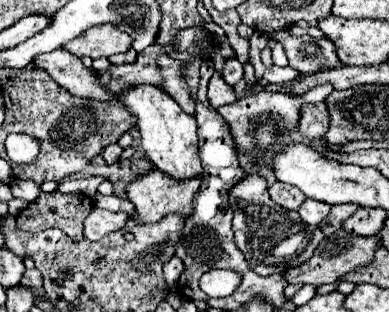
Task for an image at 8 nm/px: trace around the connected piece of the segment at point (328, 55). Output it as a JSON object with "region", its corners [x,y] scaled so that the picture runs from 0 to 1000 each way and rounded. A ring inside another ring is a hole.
{"region":[[[725,103],[725,135],[740,205],[766,224],[771,237],[802,237],[823,218],[864,218],[874,205],[864,147],[848,122],[802,122],[802,115],[740,115]]]}

